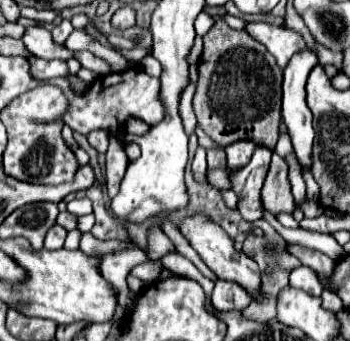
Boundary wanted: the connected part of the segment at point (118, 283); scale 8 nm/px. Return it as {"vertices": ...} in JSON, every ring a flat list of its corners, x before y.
{"vertices":[[131,247,131,249,115,249,111,253,103,253,97,257,101,259,101,275,105,275,105,279,109,279,109,283,113,283,117,289,123,291,123,307,129,313,129,309,135,303,137,293,129,291,125,279,137,263,147,261,145,253,139,247]]}

